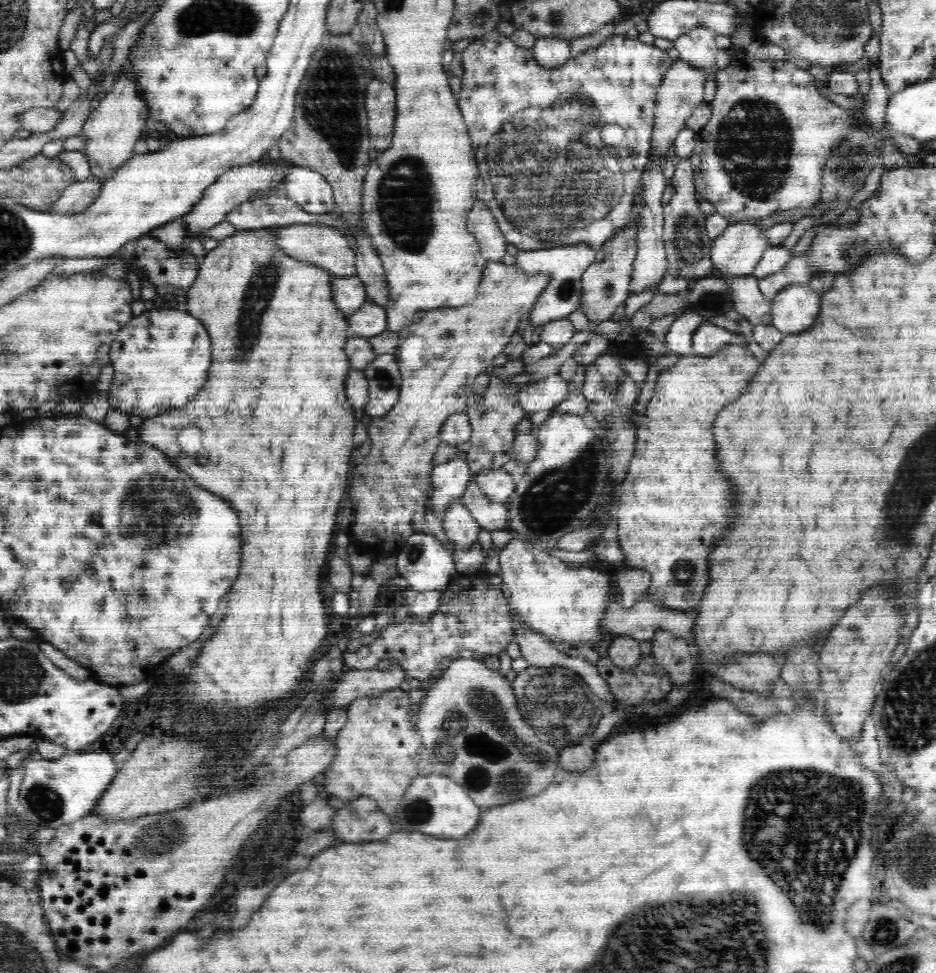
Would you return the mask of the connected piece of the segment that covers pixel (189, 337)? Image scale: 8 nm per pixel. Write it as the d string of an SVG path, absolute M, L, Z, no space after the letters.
M145 310L126 323L111 346L114 377L106 392L110 408L143 418L163 415L188 404L206 382L212 362L209 333L202 321L187 310Z

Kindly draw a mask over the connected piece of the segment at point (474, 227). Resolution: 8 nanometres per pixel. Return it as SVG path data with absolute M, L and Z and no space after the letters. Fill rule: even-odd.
M476 200L470 214L466 218L467 228L478 241L480 252L486 260L500 260L506 254L508 241L502 234L497 220L492 216L492 212L486 207L486 204Z

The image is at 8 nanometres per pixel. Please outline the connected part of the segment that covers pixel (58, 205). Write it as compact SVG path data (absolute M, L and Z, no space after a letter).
M90 175L84 182L77 180L64 189L58 202L54 202L48 213L82 213L97 199L101 191L102 179Z

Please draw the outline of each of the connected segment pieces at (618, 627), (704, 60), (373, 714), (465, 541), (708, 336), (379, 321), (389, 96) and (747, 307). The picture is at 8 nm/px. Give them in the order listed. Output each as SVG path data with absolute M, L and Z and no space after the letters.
M615 593L613 598L606 604L606 615L603 620L604 628L610 630L610 633L630 637L637 641L653 640L659 631L668 631L676 638L688 640L688 643L693 642L690 637L694 637L694 632L691 632L691 629L694 629L695 617L690 616L689 612L659 607L648 597L642 599L636 606L626 608Z
M696 27L692 31L685 32L674 41L678 49L679 59L706 71L706 75L716 74L716 54L718 46L715 43L716 34L706 27Z
M400 688L386 691L381 695L361 696L360 699L353 700L353 703L346 708L346 724L342 727L342 730L340 730L334 740L336 756L334 757L334 760L331 761L331 764L323 771L325 773L322 784L324 793L327 793L329 796L335 796L344 801L354 800L354 798L358 798L358 796L368 796L372 800L376 801L378 808L384 811L386 816L395 816L396 807L401 803L407 788L410 786L411 780L414 780L414 777L418 776L418 768L421 763L420 760L423 760L421 734L416 730L414 718L410 717L411 704L413 703L410 701L408 692Z
M460 500L450 503L448 511L443 516L442 527L446 531L446 537L450 538L450 543L458 547L458 550L469 550L478 540L478 532L481 529L477 520Z
M710 322L700 324L691 339L691 354L696 356L713 355L719 348L736 342L742 343L746 346L750 341L749 338L744 337L741 339L738 334L714 326Z
M364 303L349 320L350 337L373 337L387 329L386 309L376 303Z
M374 79L365 88L365 109L368 117L371 149L374 154L392 146L396 116L396 97L392 83Z
M752 276L724 277L732 296L733 309L742 313L752 324L770 325L772 298L766 298L759 287L759 280Z

